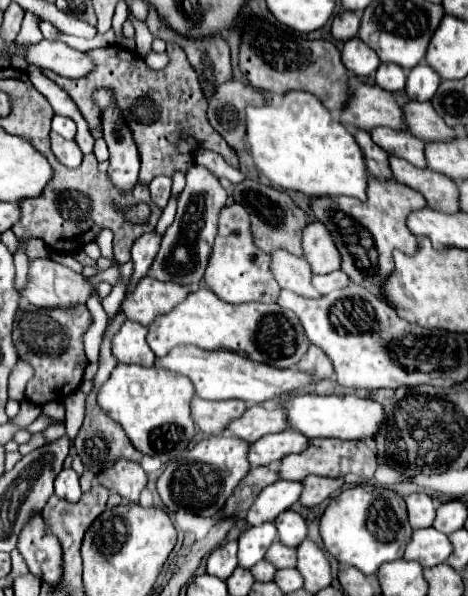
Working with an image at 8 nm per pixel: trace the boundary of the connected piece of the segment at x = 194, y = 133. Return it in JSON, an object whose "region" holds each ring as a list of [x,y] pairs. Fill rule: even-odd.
{"region":[[[167,43],[167,53],[171,59],[169,65],[161,71],[151,71],[139,55],[112,44],[92,50],[95,69],[81,79],[67,79],[47,69],[41,69],[41,73],[55,81],[63,91],[67,91],[67,95],[81,109],[95,139],[101,139],[103,131],[99,119],[99,105],[93,101],[93,95],[99,89],[109,89],[113,93],[113,99],[121,109],[123,121],[133,131],[133,139],[141,157],[139,181],[145,185],[151,183],[151,179],[157,175],[171,177],[177,169],[185,173],[193,165],[193,151],[199,145],[221,153],[227,163],[239,167],[237,155],[207,119],[207,99],[201,91],[195,69],[185,57],[185,51],[177,43]]]}

